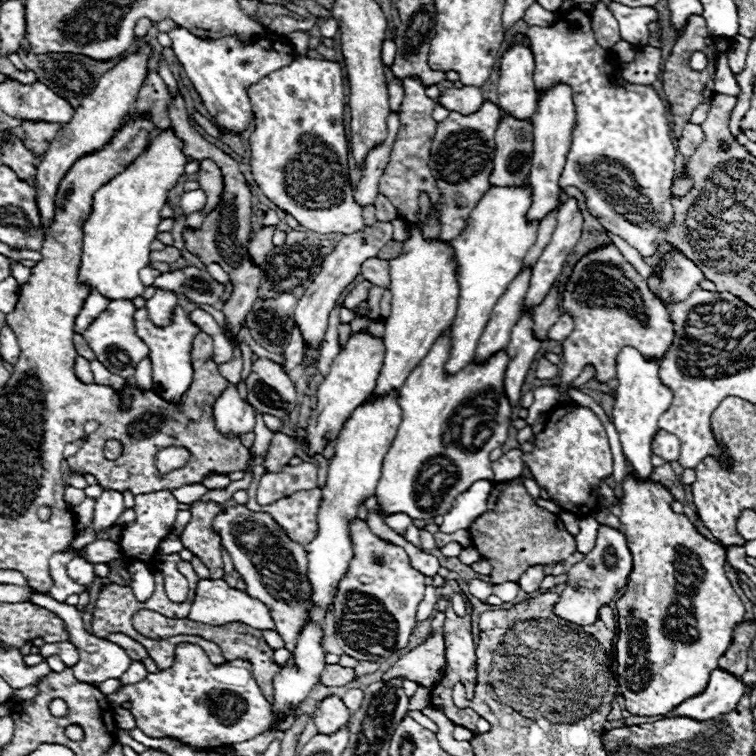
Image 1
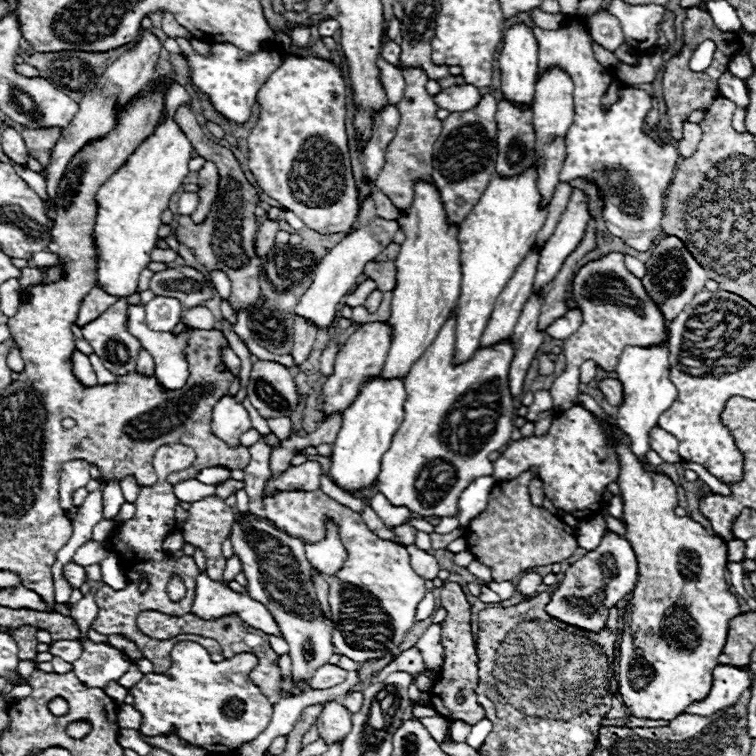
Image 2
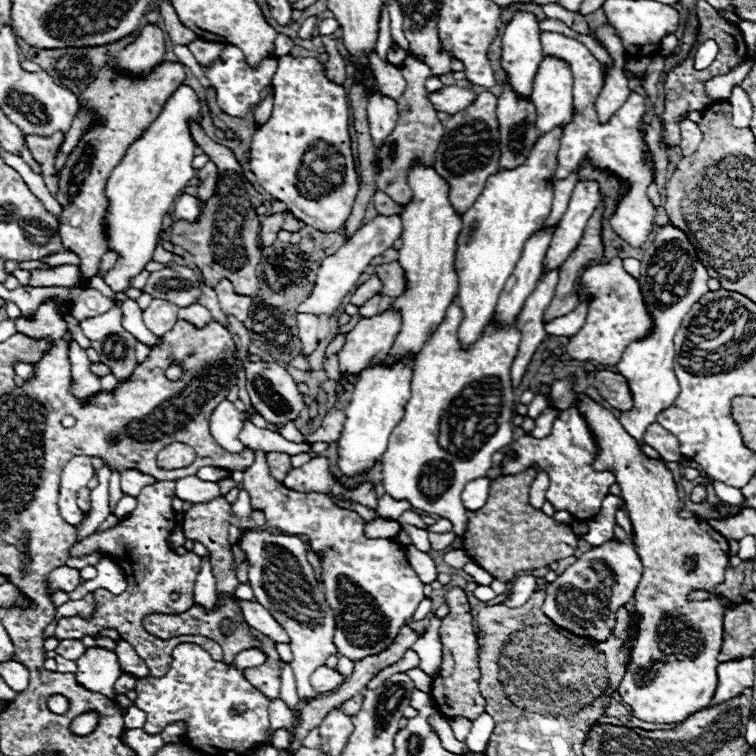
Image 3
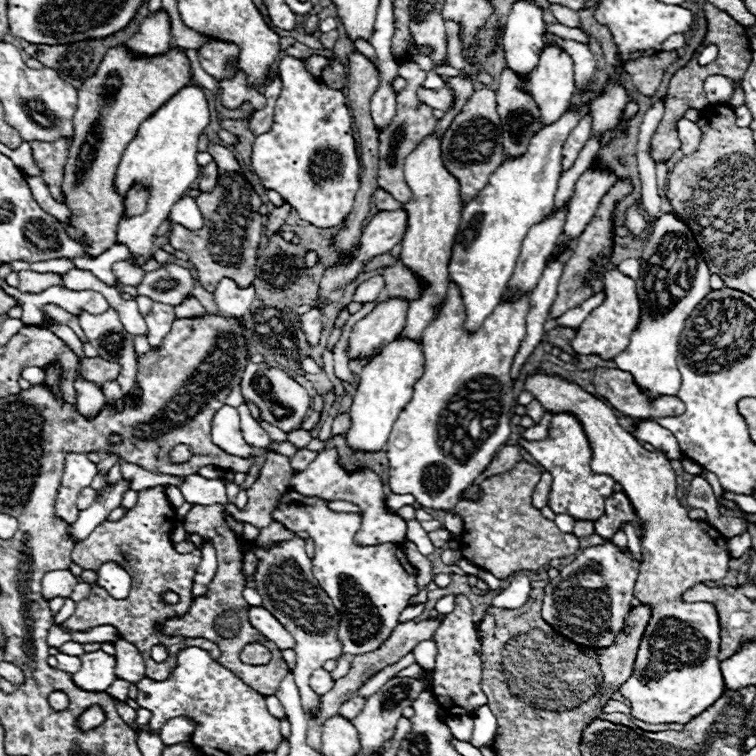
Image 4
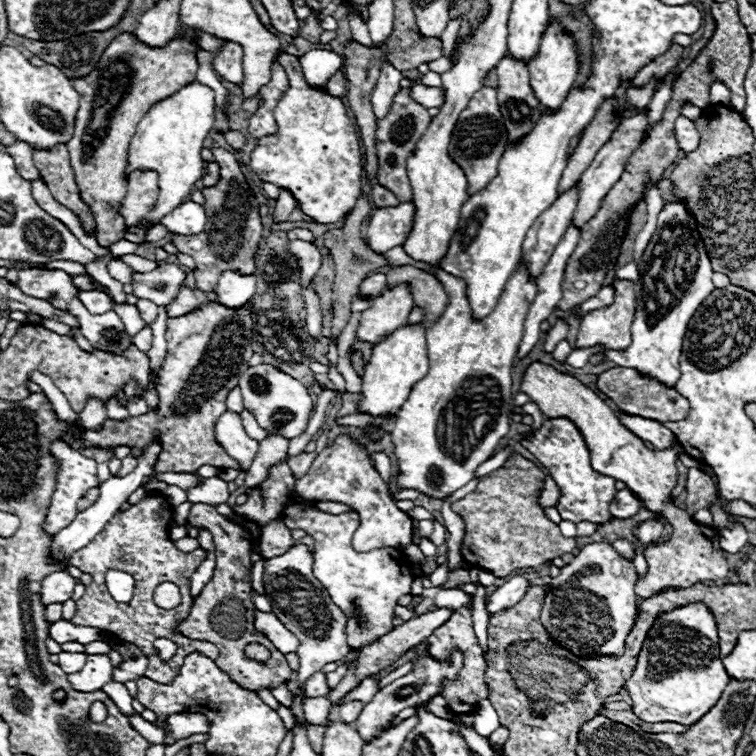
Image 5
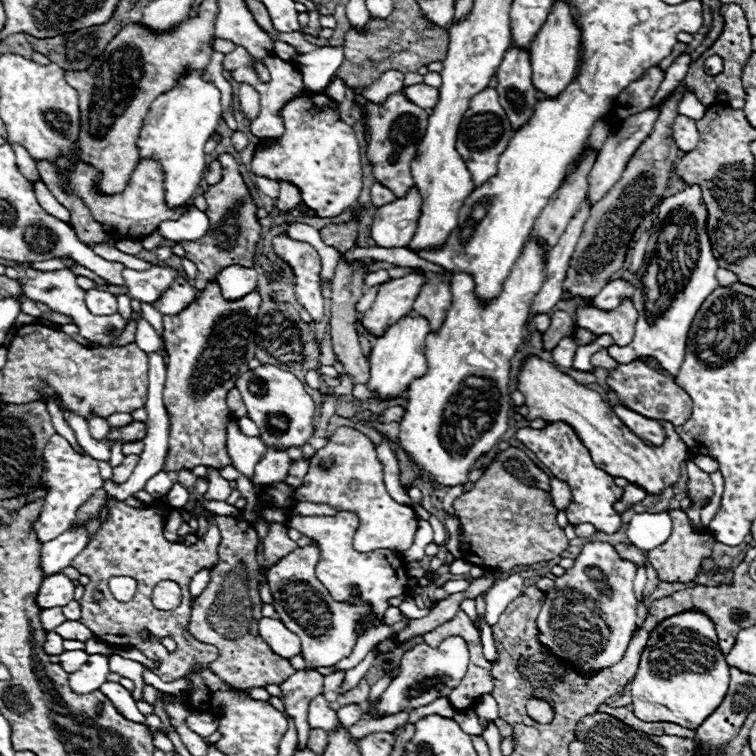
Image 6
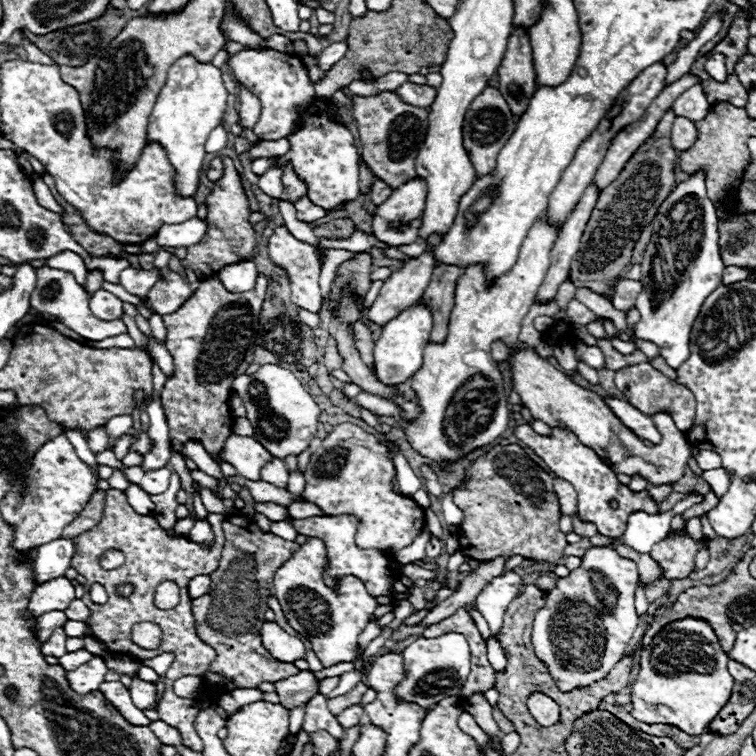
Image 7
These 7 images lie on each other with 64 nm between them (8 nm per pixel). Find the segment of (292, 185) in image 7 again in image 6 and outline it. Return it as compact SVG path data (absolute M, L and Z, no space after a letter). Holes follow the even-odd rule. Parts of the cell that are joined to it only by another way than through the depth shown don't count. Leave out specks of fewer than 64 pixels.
M282 182L280 184L280 196L276 198L276 208L282 212L282 214L288 214L290 210L294 210L298 204L300 204L300 194L298 190L288 184L288 182Z

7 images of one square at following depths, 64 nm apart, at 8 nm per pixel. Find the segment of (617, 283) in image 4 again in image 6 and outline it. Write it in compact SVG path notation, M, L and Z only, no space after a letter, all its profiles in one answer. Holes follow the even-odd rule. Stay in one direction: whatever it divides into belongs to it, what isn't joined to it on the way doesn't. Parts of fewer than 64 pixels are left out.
M630 298L622 300L620 306L614 310L589 308L583 304L577 308L576 320L580 328L590 330L596 338L602 334L610 334L612 344L628 346L634 336L636 310Z

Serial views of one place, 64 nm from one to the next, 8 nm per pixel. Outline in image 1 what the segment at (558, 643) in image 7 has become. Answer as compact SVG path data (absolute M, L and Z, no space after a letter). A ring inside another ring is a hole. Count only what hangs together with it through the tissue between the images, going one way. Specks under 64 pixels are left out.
M606 524L598 526L598 534L596 534L596 544L592 548L590 554L586 554L576 566L570 568L568 572L568 588L560 594L560 600L554 606L554 612L564 618L570 620L574 624L594 624L596 616L598 616L598 608L606 606L610 600L614 600L614 596L626 588L626 578L632 570L632 554L626 546L626 538L620 530L610 528Z

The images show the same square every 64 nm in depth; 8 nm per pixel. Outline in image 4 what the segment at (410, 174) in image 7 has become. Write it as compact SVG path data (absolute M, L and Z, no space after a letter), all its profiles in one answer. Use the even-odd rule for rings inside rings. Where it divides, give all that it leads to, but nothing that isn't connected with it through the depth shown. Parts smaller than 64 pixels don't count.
M408 61L398 68L399 76L402 76L407 84L406 88L396 96L396 116L392 120L392 124L382 130L380 134L380 172L378 172L378 186L382 190L386 190L388 194L394 194L394 198L398 198L398 202L408 202L412 198L412 192L404 180L404 160L408 158L410 152L414 152L418 148L418 144L430 136L436 126L438 120L432 114L432 108L426 106L424 102L420 104L418 100L418 86L424 84L426 80L426 72L414 61Z

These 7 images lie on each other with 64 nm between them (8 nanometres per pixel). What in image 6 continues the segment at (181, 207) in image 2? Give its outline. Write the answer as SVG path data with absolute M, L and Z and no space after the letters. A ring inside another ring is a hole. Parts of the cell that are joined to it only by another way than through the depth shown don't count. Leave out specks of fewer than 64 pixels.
M194 204L188 206L188 210L186 210L186 214L182 214L182 218L166 220L166 222L162 222L162 226L158 226L158 232L172 242L196 240L196 238L204 236L206 230L208 230L208 218Z

